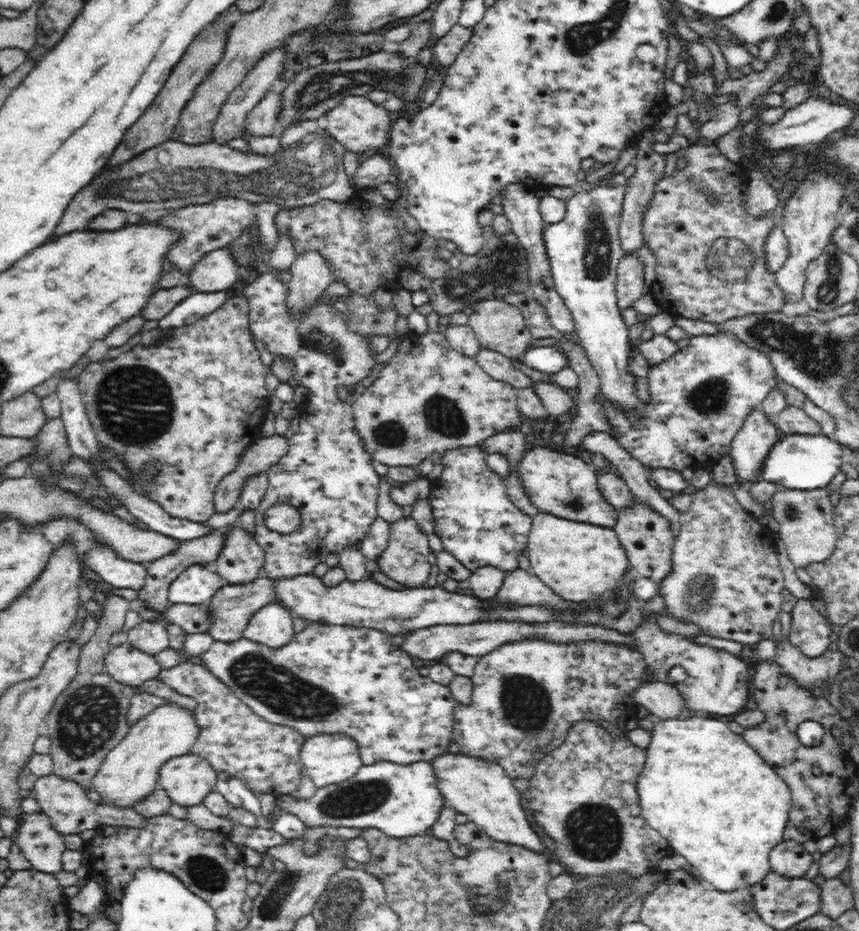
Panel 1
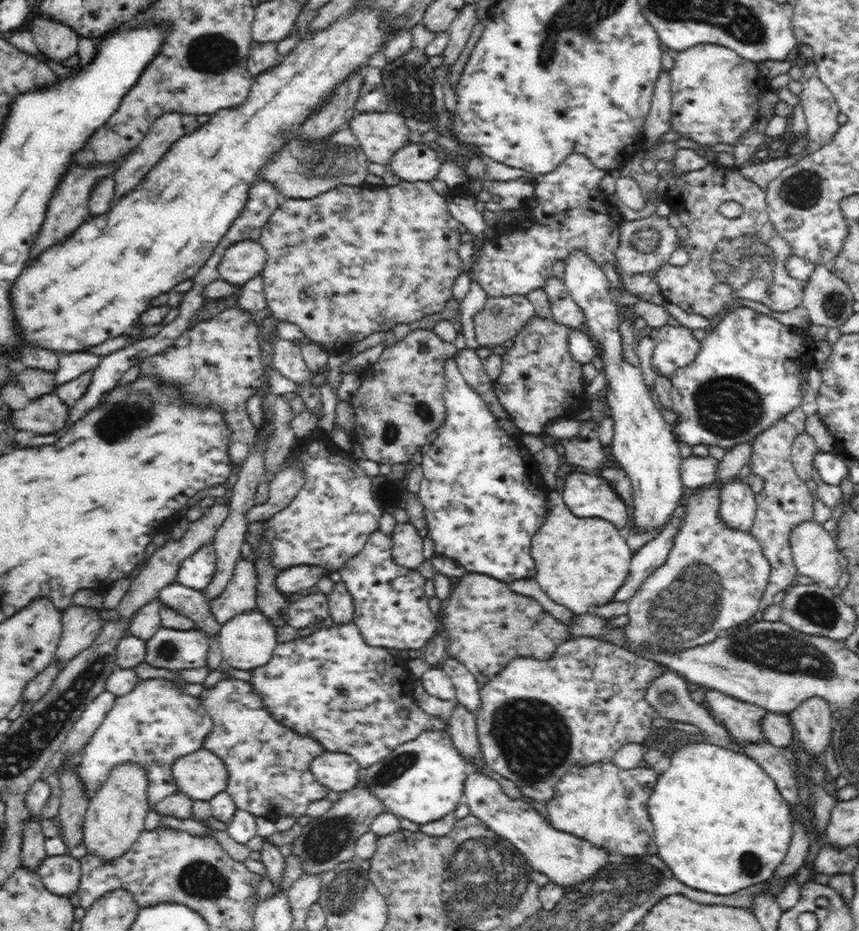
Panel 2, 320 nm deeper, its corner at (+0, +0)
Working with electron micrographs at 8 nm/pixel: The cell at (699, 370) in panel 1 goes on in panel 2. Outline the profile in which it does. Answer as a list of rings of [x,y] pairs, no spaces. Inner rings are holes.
[[[738,307],[730,311],[708,336],[700,342],[700,352],[696,358],[678,369],[671,380],[671,398],[680,424],[676,424],[676,434],[680,442],[722,446],[731,449],[744,443],[750,443],[761,432],[771,427],[777,419],[784,418],[789,411],[800,407],[806,392],[801,389],[804,377],[800,371],[812,367],[816,341],[808,330],[793,328],[778,322],[773,315],[761,314],[748,307]]]

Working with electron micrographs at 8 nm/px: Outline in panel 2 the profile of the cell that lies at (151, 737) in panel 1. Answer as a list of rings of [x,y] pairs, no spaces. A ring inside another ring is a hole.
[[[121,763],[113,767],[109,777],[92,794],[85,812],[83,844],[88,853],[102,863],[110,863],[126,854],[144,828],[144,818],[151,810],[148,802],[147,771],[142,764]]]

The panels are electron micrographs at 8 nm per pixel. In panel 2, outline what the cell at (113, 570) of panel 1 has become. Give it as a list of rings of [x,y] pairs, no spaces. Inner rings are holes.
[[[170,584],[159,594],[164,606],[172,607],[182,615],[190,618],[195,628],[202,631],[208,638],[218,637],[221,625],[214,619],[206,601],[205,594],[200,590],[183,586],[182,584]]]

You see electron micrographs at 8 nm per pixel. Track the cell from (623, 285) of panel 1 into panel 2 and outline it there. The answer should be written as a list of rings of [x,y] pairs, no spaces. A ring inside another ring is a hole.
[[[656,213],[625,221],[620,227],[620,240],[615,255],[617,258],[617,268],[623,274],[644,274],[656,271],[660,266],[668,264],[672,253],[684,246],[679,239],[677,228],[672,227],[666,216],[662,217]]]

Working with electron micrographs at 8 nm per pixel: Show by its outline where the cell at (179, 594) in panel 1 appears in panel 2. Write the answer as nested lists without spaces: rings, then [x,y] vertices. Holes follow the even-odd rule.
[[[214,542],[203,544],[195,554],[182,561],[177,573],[178,583],[203,592],[216,574],[216,560]]]

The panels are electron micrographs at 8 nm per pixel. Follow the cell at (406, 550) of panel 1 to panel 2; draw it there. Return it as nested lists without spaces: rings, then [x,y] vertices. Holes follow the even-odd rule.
[[[409,521],[398,522],[392,531],[392,557],[396,565],[405,569],[416,569],[425,561],[423,539]]]

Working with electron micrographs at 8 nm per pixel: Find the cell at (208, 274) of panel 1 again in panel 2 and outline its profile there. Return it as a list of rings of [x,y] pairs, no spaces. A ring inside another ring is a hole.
[[[241,240],[225,250],[218,270],[226,282],[244,284],[263,273],[266,261],[266,249],[259,241]]]

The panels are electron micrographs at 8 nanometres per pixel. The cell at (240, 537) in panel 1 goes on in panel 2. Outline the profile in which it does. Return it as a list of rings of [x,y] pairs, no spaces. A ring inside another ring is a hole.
[[[240,554],[240,559],[236,564],[234,573],[224,591],[220,593],[220,596],[216,596],[212,601],[208,601],[214,619],[222,626],[232,618],[240,616],[240,614],[248,614],[249,611],[255,611],[258,585],[258,572],[256,571],[252,556],[244,558],[244,554]]]

